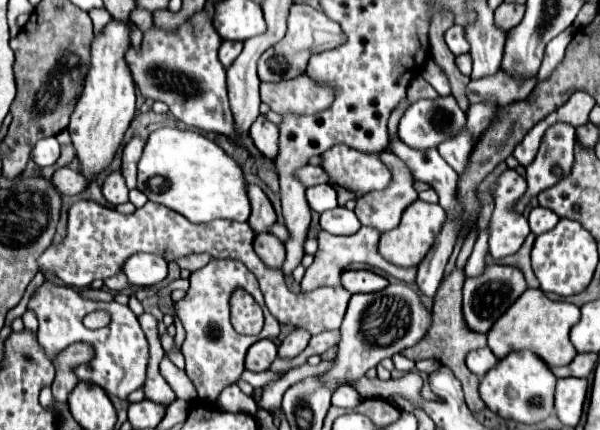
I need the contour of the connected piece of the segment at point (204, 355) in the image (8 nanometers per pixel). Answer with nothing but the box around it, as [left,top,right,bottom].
[174,259,278,403]

